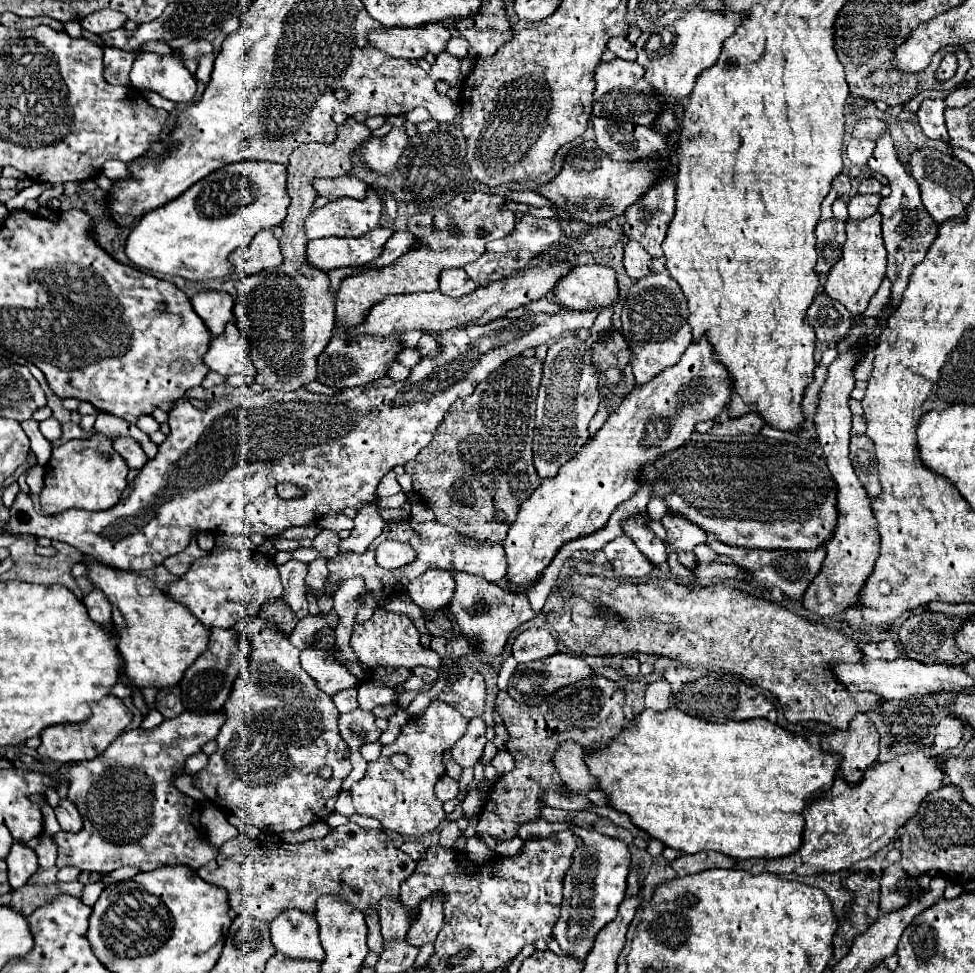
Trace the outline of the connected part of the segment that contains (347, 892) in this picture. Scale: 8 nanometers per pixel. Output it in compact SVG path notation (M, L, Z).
M347 823L341 827L335 827L317 841L303 841L303 843L263 843L263 841L247 841L243 843L241 837L235 837L221 845L219 855L209 861L207 865L199 867L197 873L213 885L225 887L231 895L231 909L235 913L249 915L253 919L261 919L265 923L273 921L281 911L285 909L299 909L303 913L315 915L315 903L321 895L339 895L347 903L351 903L355 909L361 909L365 913L367 909L379 911L379 901L383 897L391 897L399 901L399 887L409 875L413 875L417 863L407 857L401 849L397 849L391 841L391 837L381 829L363 829L355 823Z

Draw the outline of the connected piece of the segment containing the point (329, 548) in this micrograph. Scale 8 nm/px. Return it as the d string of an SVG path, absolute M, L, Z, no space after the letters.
M323 529L315 539L313 539L313 547L327 559L335 557L339 553L339 535L335 531L327 531Z

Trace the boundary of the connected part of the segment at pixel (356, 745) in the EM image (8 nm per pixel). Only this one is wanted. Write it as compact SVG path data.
M349 711L339 717L339 731L345 743L349 745L351 755L357 755L361 745L367 741L377 741L381 737L381 729L375 725L375 717L371 711Z

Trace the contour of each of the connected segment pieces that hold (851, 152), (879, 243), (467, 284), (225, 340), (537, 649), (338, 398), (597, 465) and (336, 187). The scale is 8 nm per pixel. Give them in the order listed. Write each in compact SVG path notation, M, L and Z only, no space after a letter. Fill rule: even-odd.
M851 139L847 145L847 157L853 165L865 165L867 159L873 155L873 141L871 139Z
M879 211L869 219L847 221L847 241L843 245L843 257L829 271L825 281L825 291L829 293L829 297L841 301L853 315L859 315L867 309L869 299L875 295L885 277L887 251L883 242L881 222L882 215Z
M445 269L439 277L439 291L449 297L463 297L473 293L477 287L479 285L471 281L463 269Z
M233 321L227 323L223 335L211 341L209 351L203 355L203 363L223 377L237 373L249 377L257 375L257 369L249 359L249 343Z
M543 627L539 629L527 629L517 635L513 643L513 657L519 663L547 659L549 655L557 653L557 641L551 637L551 633Z
M561 309L559 313L537 313L537 315L523 315L519 319L495 319L491 323L485 325L473 325L473 327L463 327L463 329L449 329L445 333L437 335L439 345L443 347L443 351L433 357L433 359L421 359L413 369L411 375L405 381L393 381L389 377L385 379L377 379L377 383L369 383L369 387L353 387L353 389L343 389L337 395L317 395L317 393L307 393L303 389L297 389L293 393L281 393L281 391L263 391L259 395L249 395L249 387L229 387L229 385L217 385L213 389L203 389L203 387L193 387L185 393L183 399L179 399L173 407L173 411L169 413L169 435L167 439L159 445L159 451L153 459L147 461L147 465L139 471L137 479L133 483L127 485L127 489L123 491L119 503L107 511L81 511L81 509L67 509L55 515L35 515L33 509L33 501L31 495L25 491L19 491L15 497L15 503L11 507L11 519L5 525L5 533L21 533L21 535L37 535L37 537L49 537L55 541L65 541L73 547L77 547L81 553L85 553L87 557L93 557L95 561L113 567L113 569L125 569L125 571L145 571L145 569L153 569L157 565L161 565L169 555L175 555L179 551L183 551L189 541L191 541L191 533L195 529L201 531L211 531L211 533L229 533L229 535L251 535L251 533L259 533L263 537L271 537L275 533L285 531L287 527L295 527L295 525L309 525L317 519L321 519L327 513L335 513L335 511L343 511L347 507L359 509L367 503L371 503L377 497L377 485L381 481L381 477L385 473L389 473L393 467L397 465L405 465L407 461L413 461L421 449L425 449L429 445L429 441L433 439L433 435L437 433L437 427L441 425L441 421L445 419L445 415L449 413L449 407L455 399L467 397L475 391L475 387L489 377L489 373L493 373L499 365L503 365L507 359L521 355L525 349L529 347L539 347L543 343L549 343L553 337L559 337L561 333L567 331L575 331L575 329L591 329L595 317L597 317L599 309L593 311L569 311L569 309ZM187 397L197 397L197 399L205 399L207 401L207 409L199 411L197 407L193 407ZM279 483L293 483L297 487L301 487L305 491L305 495L301 499L281 499L277 495L277 485Z
M707 339L693 341L681 361L657 377L653 377L645 385L635 385L633 391L619 403L617 411L613 411L603 427L581 447L581 451L565 465L561 465L561 471L555 475L555 479L541 479L541 485L533 495L521 503L519 515L513 521L507 539L503 541L507 563L509 563L509 579L521 587L527 587L535 581L537 575L543 573L543 569L551 563L559 547L571 539L585 537L601 529L609 515L615 511L615 507L623 501L627 501L637 489L637 475L645 463L653 463L659 455L679 447L683 441L689 439L689 435L695 431L695 425L707 419L715 419L723 407L729 403L733 391L733 379L729 377L729 371L723 363L715 359L713 345L707 343Z
M345 175L345 177L337 177L337 179L315 179L313 181L313 189L333 201L333 199L339 199L339 197L353 197L353 199L363 199L365 197L365 181L357 179L357 177L351 177L351 175Z

